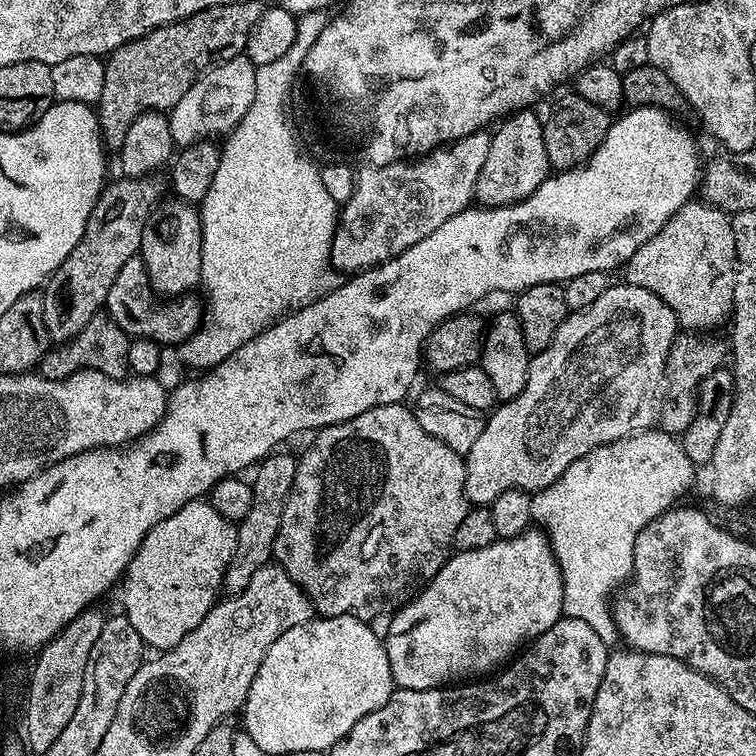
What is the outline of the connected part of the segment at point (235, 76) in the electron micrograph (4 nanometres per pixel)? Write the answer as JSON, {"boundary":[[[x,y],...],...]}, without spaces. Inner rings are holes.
{"boundary":[[[247,55],[230,56],[213,63],[207,72],[203,72],[182,94],[178,103],[171,105],[168,125],[173,145],[177,149],[188,148],[200,140],[212,140],[227,137],[246,118],[250,102],[254,102],[254,78],[257,65]]]}

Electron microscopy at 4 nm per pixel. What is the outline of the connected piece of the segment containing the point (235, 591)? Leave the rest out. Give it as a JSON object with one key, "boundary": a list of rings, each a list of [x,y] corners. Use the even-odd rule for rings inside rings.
{"boundary":[[[273,451],[255,469],[256,480],[251,481],[254,506],[250,506],[250,514],[246,514],[246,518],[238,522],[236,549],[228,563],[228,569],[224,571],[222,588],[229,597],[238,596],[242,590],[246,590],[246,586],[250,586],[250,578],[254,578],[259,568],[273,559],[274,538],[278,538],[278,526],[282,526],[282,510],[296,473],[297,457],[284,451]]]}

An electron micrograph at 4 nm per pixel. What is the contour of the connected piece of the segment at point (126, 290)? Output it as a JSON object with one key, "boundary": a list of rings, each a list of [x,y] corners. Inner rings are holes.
{"boundary":[[[137,254],[118,270],[118,278],[114,278],[110,286],[104,308],[106,315],[130,338],[155,340],[161,346],[179,346],[189,340],[202,323],[202,300],[197,296],[185,294],[169,299],[164,305],[156,304],[157,297],[152,291],[144,259]]]}

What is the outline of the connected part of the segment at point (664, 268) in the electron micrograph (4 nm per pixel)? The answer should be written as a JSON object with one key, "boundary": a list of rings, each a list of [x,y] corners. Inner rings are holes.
{"boundary":[[[689,202],[683,204],[675,214],[623,265],[623,279],[634,286],[642,286],[642,290],[650,290],[650,294],[658,294],[670,310],[674,310],[676,323],[681,329],[697,334],[708,334],[711,328],[727,321],[732,315],[734,302],[734,286],[736,285],[736,243],[729,213],[723,212],[712,204]]]}

